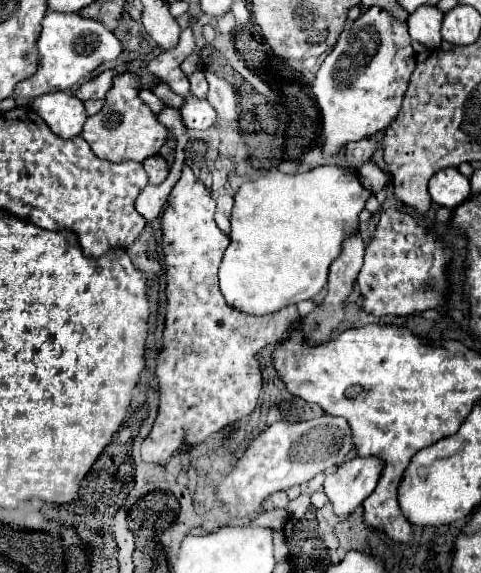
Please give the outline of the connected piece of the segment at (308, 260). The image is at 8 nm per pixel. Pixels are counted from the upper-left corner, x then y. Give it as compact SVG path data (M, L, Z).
M319 166L293 176L269 170L261 178L245 182L235 194L229 236L231 244L225 250L219 268L221 292L229 306L245 314L263 316L289 304L315 298L327 282L331 262L341 254L343 240L359 228L357 216L365 208L369 196L373 196L373 192L361 186L357 172L339 166Z

